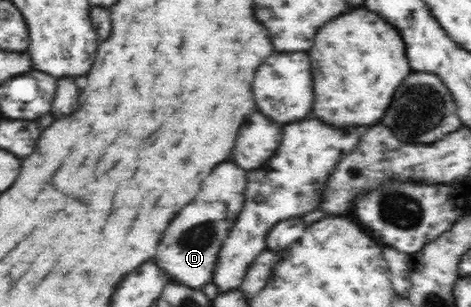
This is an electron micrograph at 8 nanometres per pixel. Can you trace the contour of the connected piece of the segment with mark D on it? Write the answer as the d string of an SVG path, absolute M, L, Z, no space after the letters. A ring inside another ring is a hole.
M221 162L213 170L213 174L203 182L199 196L189 206L185 206L181 210L181 214L169 224L167 232L161 238L161 246L157 248L155 262L168 275L168 282L175 281L184 284L186 287L192 287L194 290L202 290L207 283L212 282L221 244L223 244L231 226L237 220L237 214L244 208L246 200L243 192L245 192L245 188L247 188L247 172L233 162Z

